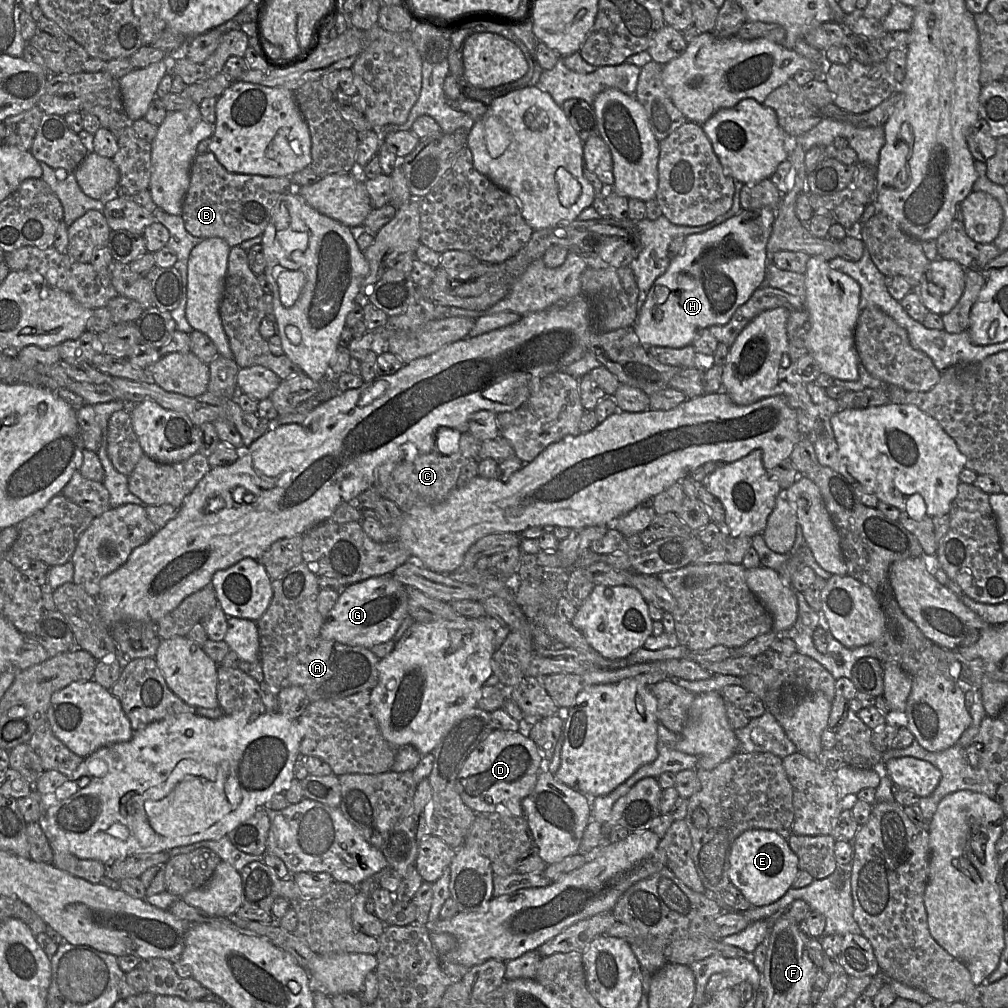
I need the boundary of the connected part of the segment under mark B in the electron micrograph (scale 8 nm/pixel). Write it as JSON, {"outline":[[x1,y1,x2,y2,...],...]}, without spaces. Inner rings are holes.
{"outline":[[209,151,197,154,193,160,181,216,191,235,202,239,221,238,230,247,239,246,246,240,263,235,279,197,295,189,289,177,230,173]]}

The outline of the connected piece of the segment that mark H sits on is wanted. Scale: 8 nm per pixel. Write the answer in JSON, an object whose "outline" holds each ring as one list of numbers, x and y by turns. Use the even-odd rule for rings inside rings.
{"outline":[[771,207,743,209,709,230,686,236,684,250,677,257,671,258,668,269,656,279,634,325,631,326,641,344,644,347,682,348,692,344,700,329,727,324,736,310,746,303,758,288,767,286,767,244,775,218,776,209]]}

